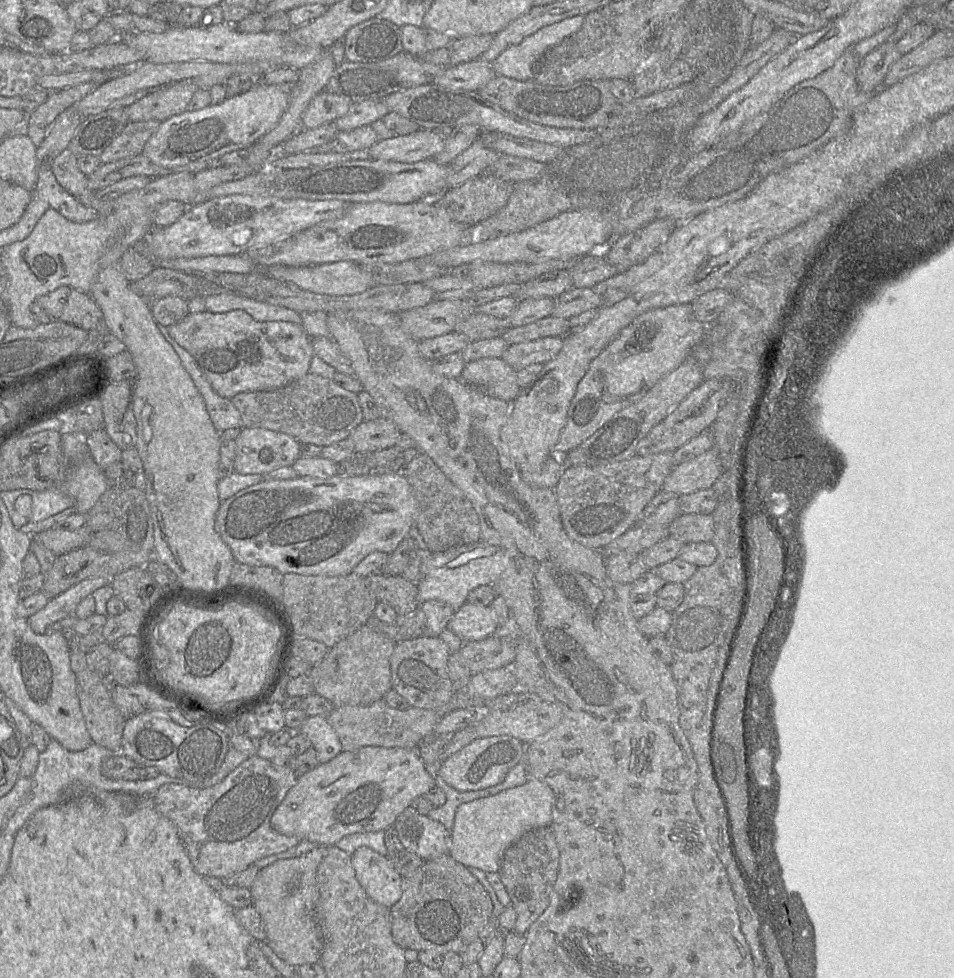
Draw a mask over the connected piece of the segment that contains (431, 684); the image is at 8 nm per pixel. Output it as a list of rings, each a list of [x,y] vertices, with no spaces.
[[[422,635],[397,642],[391,656],[391,686],[410,706],[437,709],[445,705],[454,694],[448,672],[451,654],[446,643],[436,636]]]

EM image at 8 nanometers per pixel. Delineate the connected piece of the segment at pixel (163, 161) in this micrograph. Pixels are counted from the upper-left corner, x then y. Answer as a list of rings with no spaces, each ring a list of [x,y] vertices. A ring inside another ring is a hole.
[[[260,79],[248,91],[227,97],[219,104],[186,110],[161,122],[141,155],[168,169],[182,168],[202,157],[221,159],[228,152],[253,145],[275,127],[288,106],[289,94],[288,87],[267,84]]]

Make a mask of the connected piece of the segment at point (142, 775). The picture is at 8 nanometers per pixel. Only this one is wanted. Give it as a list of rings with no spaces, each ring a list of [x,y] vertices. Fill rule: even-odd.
[[[114,755],[102,762],[101,773],[115,780],[149,780],[160,771],[155,766],[144,766],[123,755]]]

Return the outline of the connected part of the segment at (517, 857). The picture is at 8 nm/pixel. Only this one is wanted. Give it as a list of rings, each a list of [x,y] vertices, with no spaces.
[[[550,826],[527,831],[505,850],[497,872],[517,914],[512,932],[526,934],[529,927],[548,907],[558,876],[559,861],[560,851]]]

